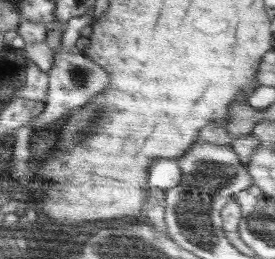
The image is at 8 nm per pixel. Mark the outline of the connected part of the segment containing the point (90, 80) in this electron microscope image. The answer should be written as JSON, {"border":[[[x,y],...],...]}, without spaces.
{"border":[[[58,46],[54,52],[54,62],[47,75],[49,78],[49,87],[44,104],[44,110],[36,120],[32,122],[34,129],[51,130],[53,123],[63,115],[70,115],[76,109],[88,103],[92,97],[98,95],[100,91],[106,89],[110,76],[102,66],[98,66],[93,60],[88,58],[76,46],[68,49],[64,46]]]}

